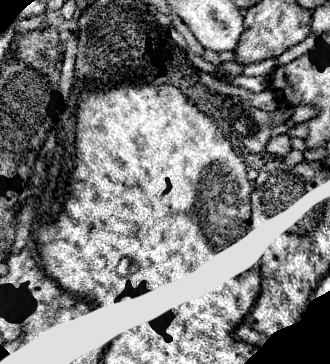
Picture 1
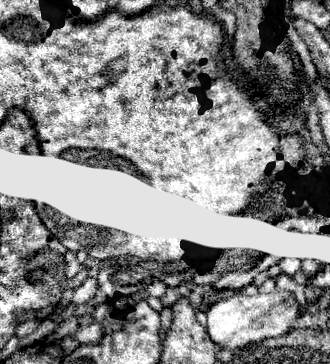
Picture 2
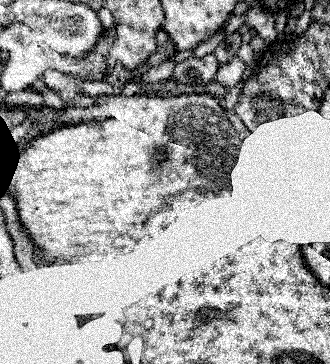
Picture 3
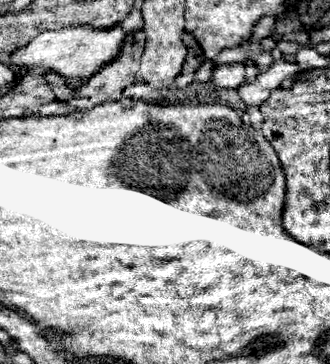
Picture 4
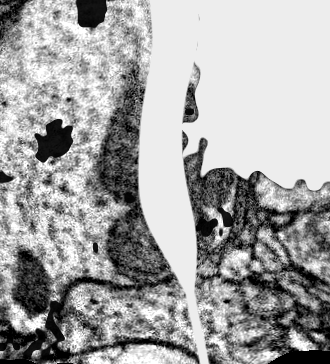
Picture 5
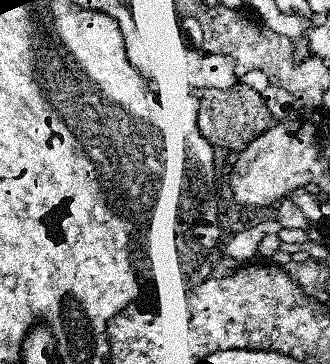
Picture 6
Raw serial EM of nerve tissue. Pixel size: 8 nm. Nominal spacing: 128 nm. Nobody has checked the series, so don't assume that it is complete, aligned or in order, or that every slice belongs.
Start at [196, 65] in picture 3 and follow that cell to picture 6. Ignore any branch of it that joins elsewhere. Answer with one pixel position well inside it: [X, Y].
[293, 237]

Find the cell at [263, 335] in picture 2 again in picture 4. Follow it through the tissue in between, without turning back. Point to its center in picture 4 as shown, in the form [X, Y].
[76, 52]

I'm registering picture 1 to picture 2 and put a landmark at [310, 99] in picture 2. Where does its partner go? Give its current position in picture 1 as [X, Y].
[18, 69]

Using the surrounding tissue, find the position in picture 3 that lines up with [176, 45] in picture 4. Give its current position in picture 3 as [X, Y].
[153, 40]

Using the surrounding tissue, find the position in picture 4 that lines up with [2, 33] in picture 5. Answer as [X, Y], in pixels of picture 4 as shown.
[17, 344]

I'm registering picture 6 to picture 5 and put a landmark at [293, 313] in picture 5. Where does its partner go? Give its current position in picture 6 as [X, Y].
[326, 278]

